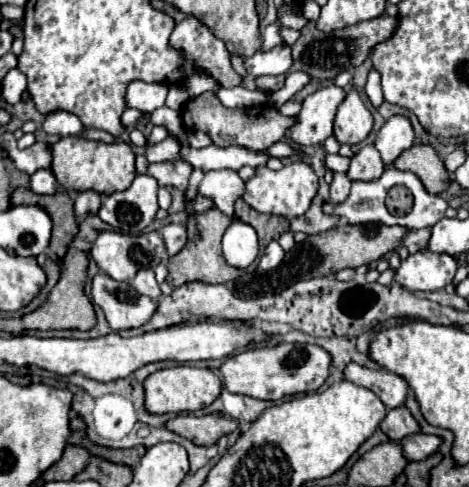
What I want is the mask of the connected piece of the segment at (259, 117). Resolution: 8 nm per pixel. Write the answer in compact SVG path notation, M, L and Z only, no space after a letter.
M206 91L206 93L190 99L186 103L186 107L182 109L182 115L184 115L186 129L208 133L216 145L220 145L220 147L244 145L244 147L250 147L254 151L266 151L274 143L282 141L286 137L288 129L292 129L292 125L296 125L294 117L284 117L270 103L248 107L248 109L228 109L220 103L218 95L212 91Z

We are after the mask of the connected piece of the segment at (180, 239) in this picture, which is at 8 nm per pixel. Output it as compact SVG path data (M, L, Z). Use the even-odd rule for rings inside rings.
M166 225L160 229L160 235L164 237L164 243L166 243L166 251L168 255L176 255L184 245L186 245L186 227L184 225Z

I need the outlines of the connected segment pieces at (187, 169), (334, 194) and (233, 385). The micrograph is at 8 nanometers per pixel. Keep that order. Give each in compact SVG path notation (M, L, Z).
M174 161L174 163L150 163L148 175L152 175L160 187L176 187L178 191L188 191L188 179L192 173L192 165L186 161Z
M334 173L334 181L330 183L330 199L344 201L348 193L350 193L350 179L344 173Z
M280 343L276 347L254 347L234 357L228 357L220 367L220 379L230 393L248 395L254 399L278 401L298 393L318 391L330 375L332 355L318 345Z

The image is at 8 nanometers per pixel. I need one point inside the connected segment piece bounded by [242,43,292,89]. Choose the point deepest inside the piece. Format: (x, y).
(277, 61)

